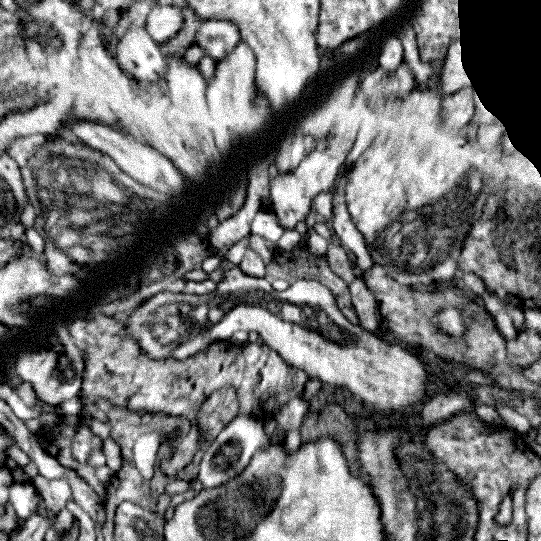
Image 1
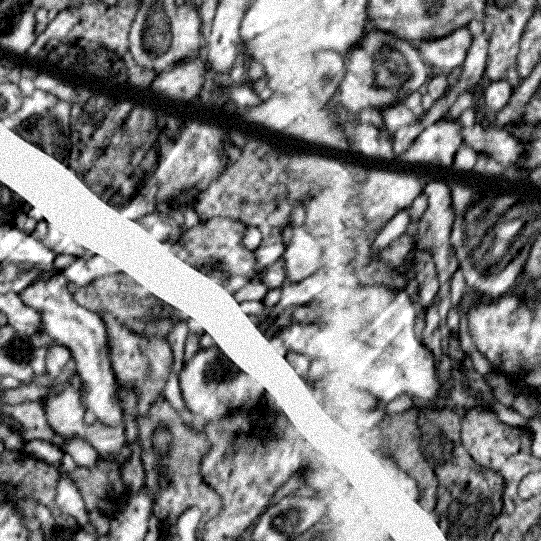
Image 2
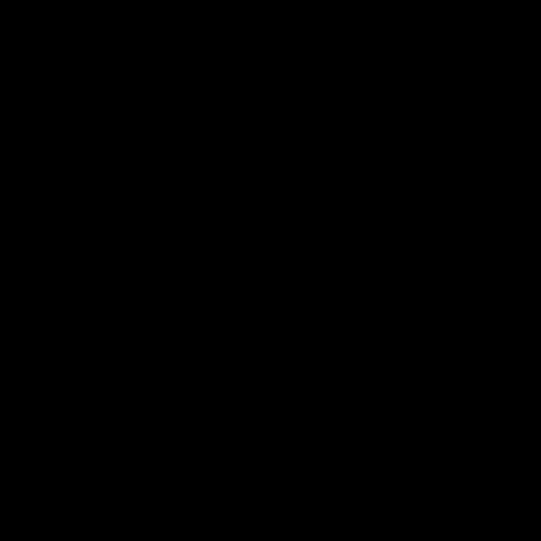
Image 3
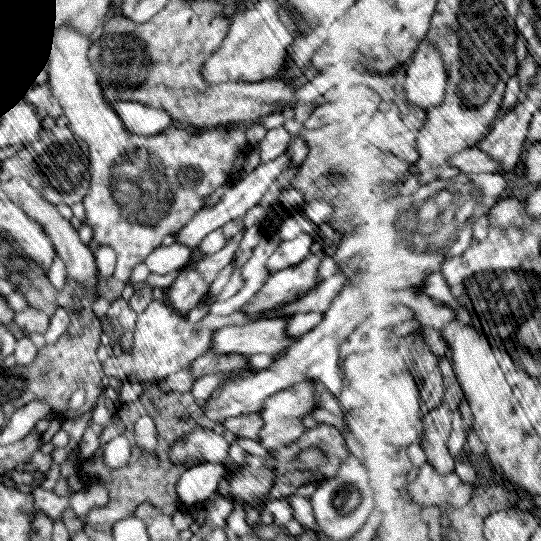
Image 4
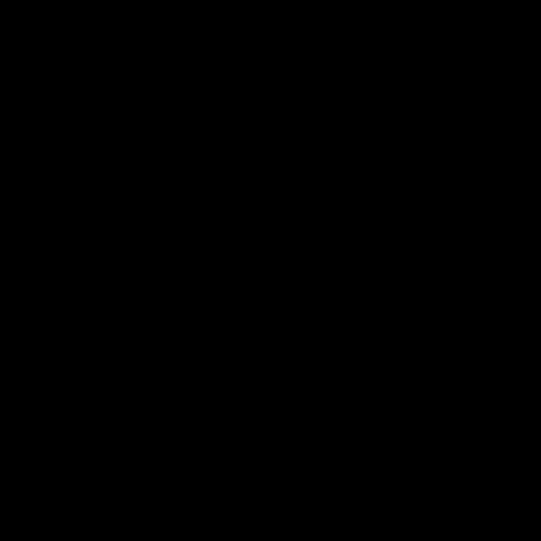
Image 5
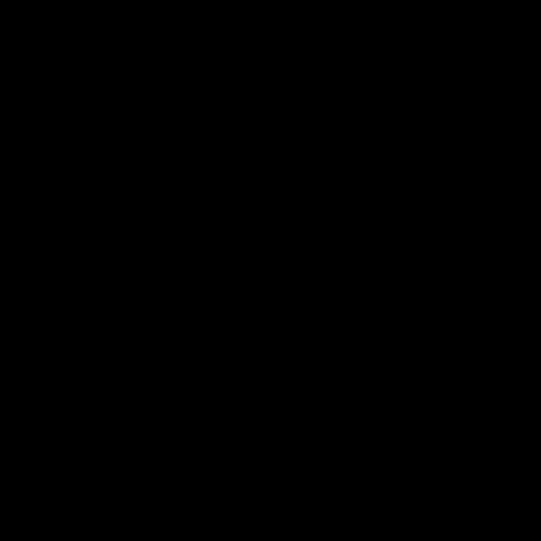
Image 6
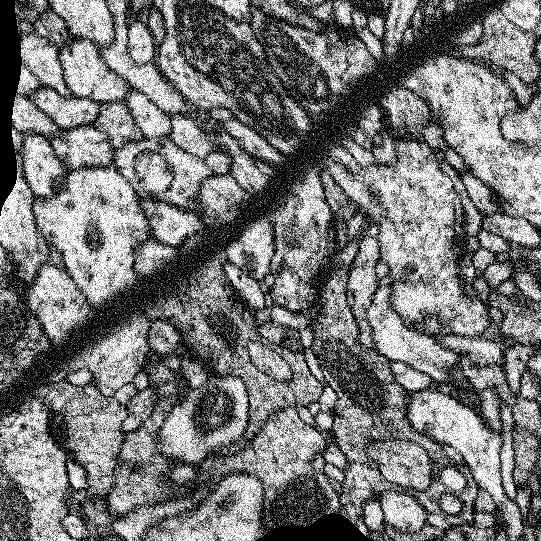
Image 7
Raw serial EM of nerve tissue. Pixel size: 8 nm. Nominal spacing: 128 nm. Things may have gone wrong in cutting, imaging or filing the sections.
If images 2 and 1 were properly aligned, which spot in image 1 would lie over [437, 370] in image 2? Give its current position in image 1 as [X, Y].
[377, 358]

